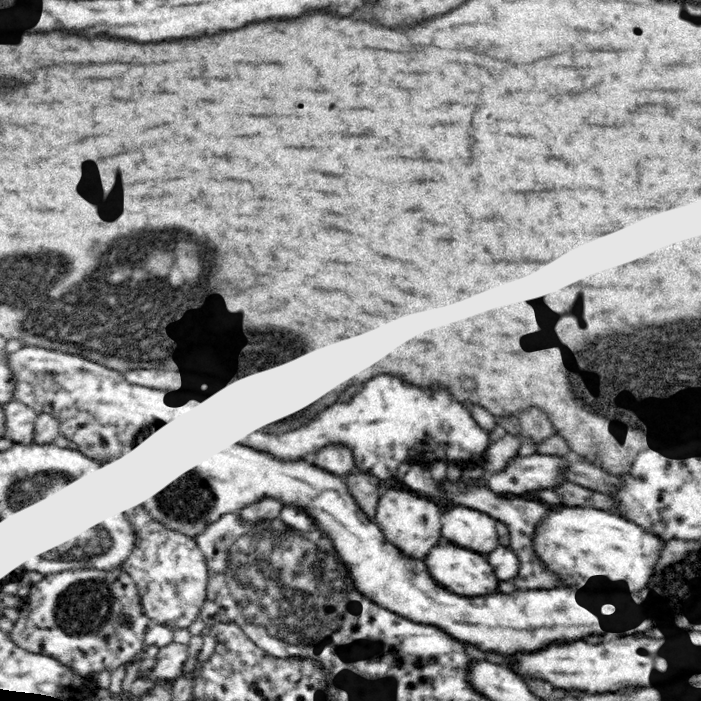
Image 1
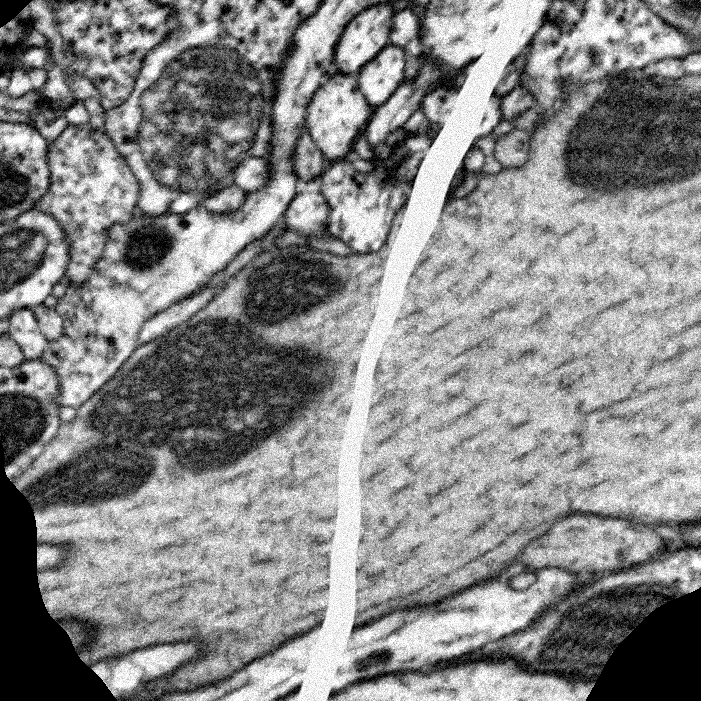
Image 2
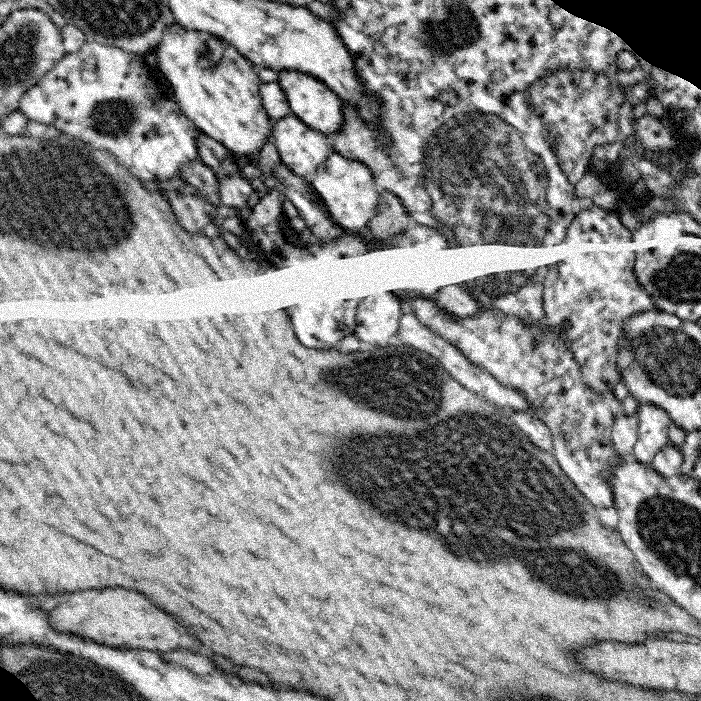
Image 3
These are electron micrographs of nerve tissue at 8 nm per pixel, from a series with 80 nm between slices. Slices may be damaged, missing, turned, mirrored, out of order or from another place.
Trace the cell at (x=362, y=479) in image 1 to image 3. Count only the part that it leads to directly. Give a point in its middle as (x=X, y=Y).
(x=391, y=217)

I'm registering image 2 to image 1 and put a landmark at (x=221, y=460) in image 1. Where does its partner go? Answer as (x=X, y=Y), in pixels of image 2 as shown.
(x=200, y=263)

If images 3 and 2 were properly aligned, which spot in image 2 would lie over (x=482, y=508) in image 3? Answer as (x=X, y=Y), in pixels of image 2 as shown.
(x=202, y=411)

